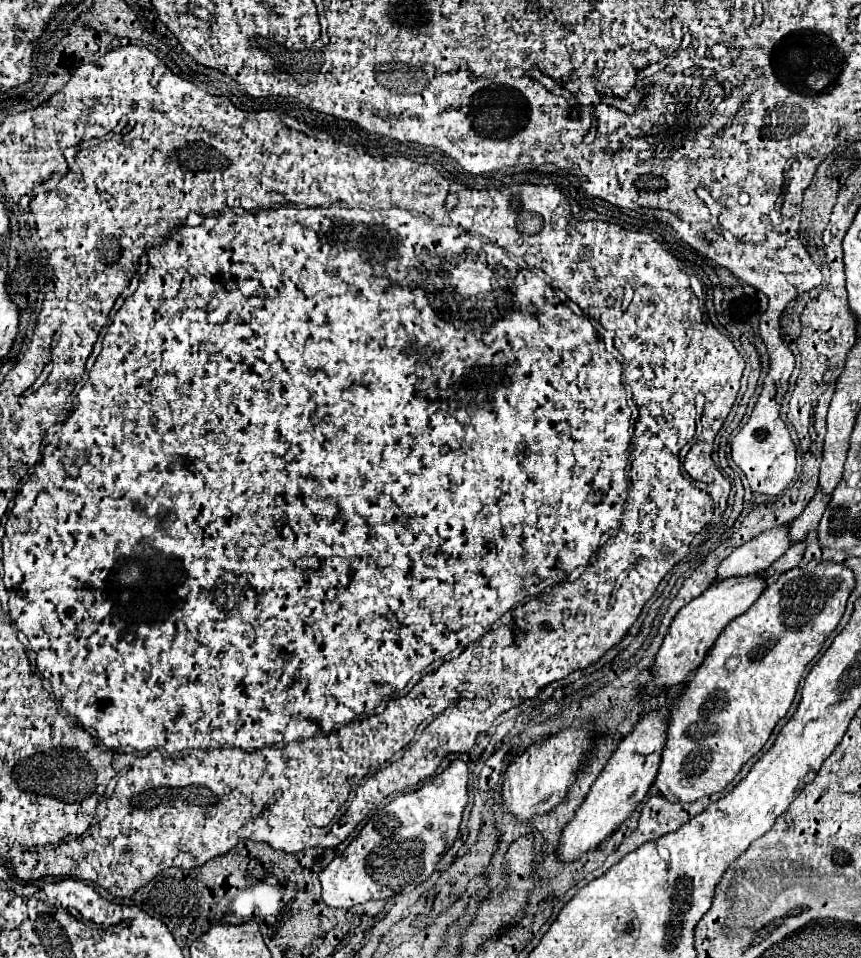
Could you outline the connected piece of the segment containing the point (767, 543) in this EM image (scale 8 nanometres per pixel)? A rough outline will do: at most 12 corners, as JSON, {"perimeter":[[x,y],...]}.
{"perimeter":[[787,526],[765,530],[719,564],[715,582],[761,574],[791,546]]}

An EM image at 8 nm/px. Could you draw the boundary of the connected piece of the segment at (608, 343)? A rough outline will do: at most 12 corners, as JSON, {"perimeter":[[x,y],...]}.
{"perimeter":[[606,329],[599,332],[609,354],[617,358],[622,365],[623,355],[615,348],[615,333]]}

